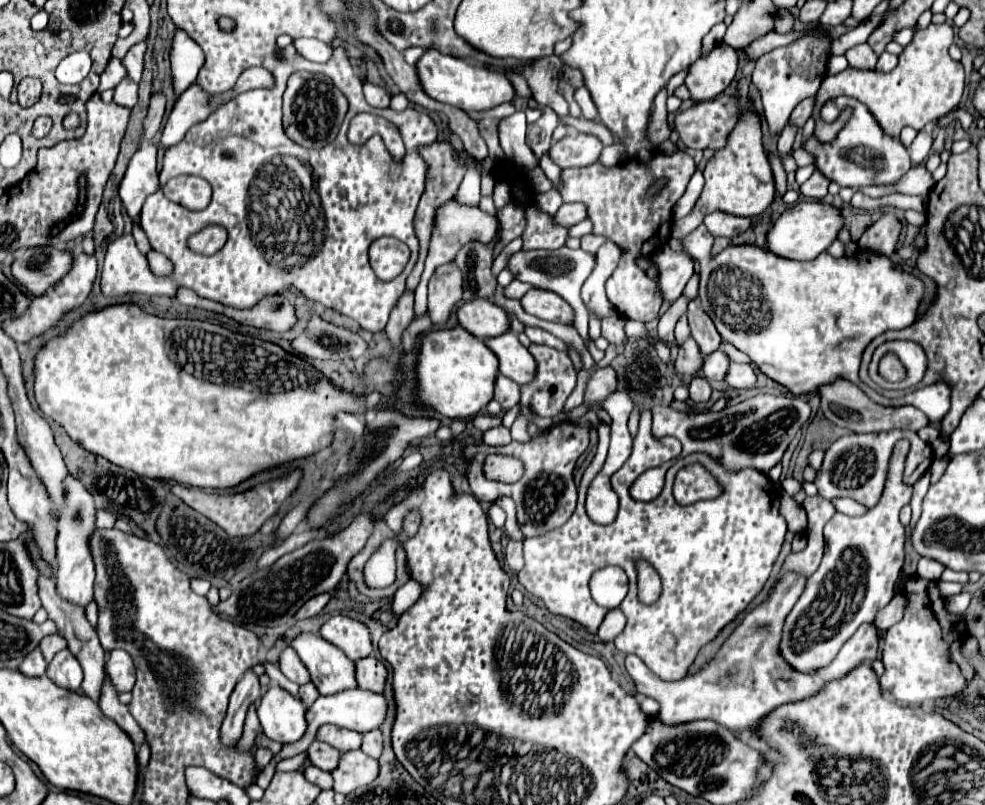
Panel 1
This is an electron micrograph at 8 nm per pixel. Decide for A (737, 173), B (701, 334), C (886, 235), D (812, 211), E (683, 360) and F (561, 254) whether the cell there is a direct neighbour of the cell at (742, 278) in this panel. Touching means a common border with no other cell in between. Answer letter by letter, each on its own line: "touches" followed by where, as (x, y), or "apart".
A: touches (690, 232)
B: touches (710, 319)
C: touches (876, 253)
D: touches (793, 259)
E: apart
F: apart

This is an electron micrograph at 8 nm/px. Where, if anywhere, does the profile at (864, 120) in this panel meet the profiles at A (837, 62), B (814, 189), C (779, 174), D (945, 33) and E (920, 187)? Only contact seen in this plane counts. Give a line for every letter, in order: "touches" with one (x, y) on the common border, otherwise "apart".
A: apart
B: touches (823, 175)
C: apart
D: touches (864, 105)
E: touches (887, 184)

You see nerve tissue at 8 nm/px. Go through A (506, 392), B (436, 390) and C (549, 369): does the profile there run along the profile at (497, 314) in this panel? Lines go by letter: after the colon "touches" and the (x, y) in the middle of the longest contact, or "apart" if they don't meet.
A: apart
B: touches (471, 333)
C: apart

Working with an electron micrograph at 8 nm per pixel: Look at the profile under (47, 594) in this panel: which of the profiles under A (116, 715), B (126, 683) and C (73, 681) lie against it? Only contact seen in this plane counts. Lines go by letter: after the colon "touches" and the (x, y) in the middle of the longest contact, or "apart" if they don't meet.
A: touches (101, 689)
B: touches (104, 665)
C: touches (78, 663)

